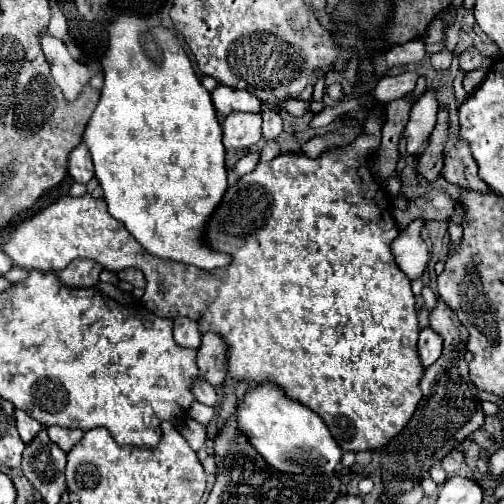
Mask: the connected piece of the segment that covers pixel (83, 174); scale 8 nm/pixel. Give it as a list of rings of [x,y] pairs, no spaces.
[[[80,143],[68,157],[68,173],[72,175],[74,181],[78,183],[88,183],[94,177],[94,165],[90,151],[86,149],[84,143]]]

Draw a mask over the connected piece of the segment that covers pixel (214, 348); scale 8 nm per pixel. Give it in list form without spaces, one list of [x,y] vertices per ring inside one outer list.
[[[204,333],[202,345],[198,347],[196,363],[198,363],[198,375],[210,381],[214,387],[220,387],[226,379],[228,367],[228,345],[226,341],[216,333]]]

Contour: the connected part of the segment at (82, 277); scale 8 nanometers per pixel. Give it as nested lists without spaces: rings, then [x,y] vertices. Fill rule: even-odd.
[[[74,259],[66,269],[58,271],[58,277],[64,285],[70,287],[90,287],[98,283],[98,275],[102,273],[102,265],[90,259]]]

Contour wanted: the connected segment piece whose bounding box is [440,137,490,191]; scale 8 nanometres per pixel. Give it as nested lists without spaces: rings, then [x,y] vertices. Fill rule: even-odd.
[[[458,137],[456,145],[444,153],[444,167],[440,171],[440,175],[444,179],[448,179],[454,185],[460,187],[468,187],[468,189],[480,189],[480,191],[488,191],[490,187],[478,177],[478,167],[476,161],[470,153],[468,143]]]

